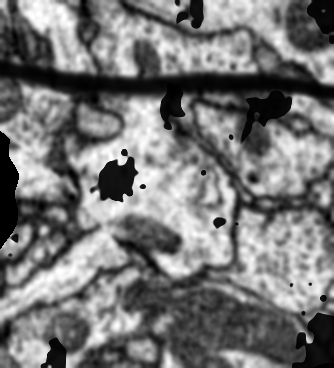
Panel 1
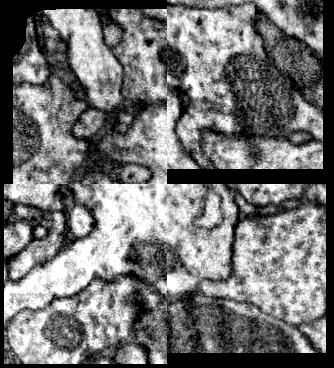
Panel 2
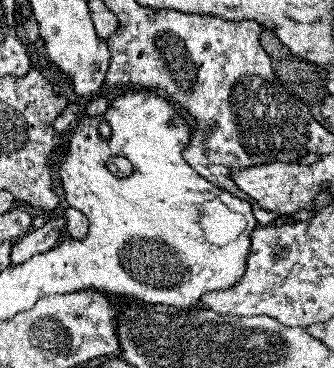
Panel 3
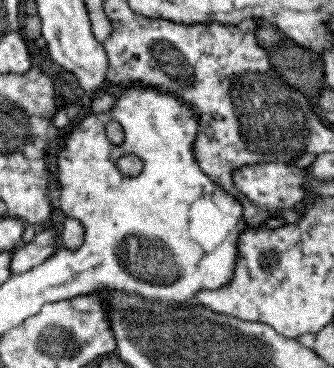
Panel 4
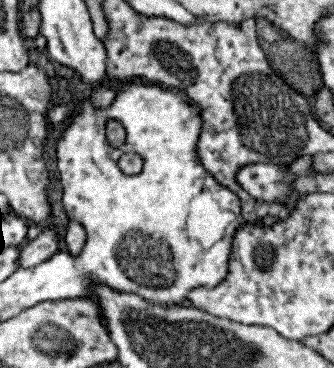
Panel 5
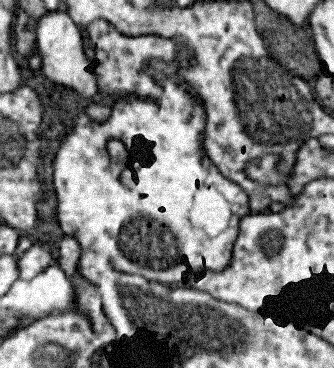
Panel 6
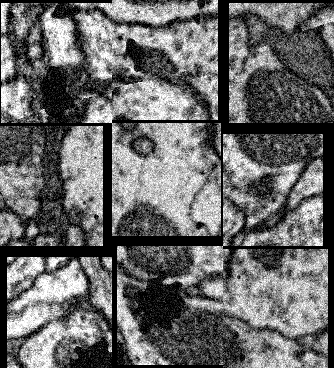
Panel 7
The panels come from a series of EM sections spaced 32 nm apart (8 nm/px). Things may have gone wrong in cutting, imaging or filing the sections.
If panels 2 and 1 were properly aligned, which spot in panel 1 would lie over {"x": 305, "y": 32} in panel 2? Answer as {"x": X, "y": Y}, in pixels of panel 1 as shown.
{"x": 302, "y": 55}

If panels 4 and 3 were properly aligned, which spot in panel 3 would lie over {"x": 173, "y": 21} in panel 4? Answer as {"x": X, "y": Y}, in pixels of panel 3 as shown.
{"x": 179, "y": 12}

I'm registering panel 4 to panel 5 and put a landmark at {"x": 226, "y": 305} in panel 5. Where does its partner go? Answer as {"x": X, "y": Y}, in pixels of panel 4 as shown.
{"x": 231, "y": 304}

